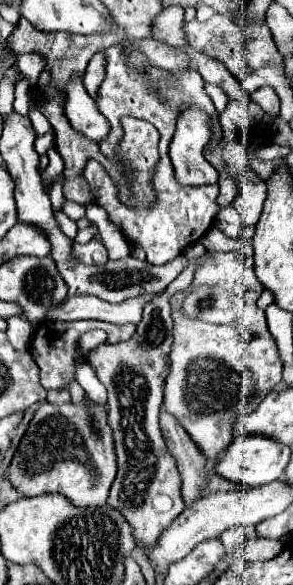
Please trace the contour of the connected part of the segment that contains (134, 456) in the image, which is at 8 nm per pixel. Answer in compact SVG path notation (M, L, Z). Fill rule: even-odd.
M203 255L193 259L185 273L181 273L181 277L177 277L175 283L157 297L157 301L145 305L143 319L131 339L121 343L101 343L89 351L89 363L107 389L109 423L113 427L119 465L107 505L117 509L129 521L135 543L145 551L155 547L165 527L169 527L185 509L179 495L179 473L159 431L159 407L163 401L163 381L169 373L169 353L173 345L169 297L193 281L193 273L201 259Z

